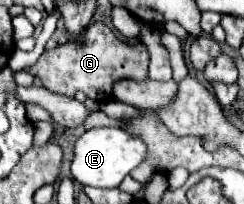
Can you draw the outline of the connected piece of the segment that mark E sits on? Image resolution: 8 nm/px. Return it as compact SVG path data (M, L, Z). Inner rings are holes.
M90 128L78 140L74 148L72 176L80 184L96 188L116 188L134 168L148 158L146 144L122 128Z

